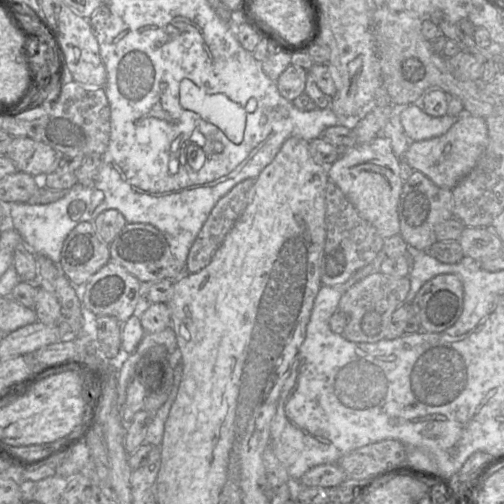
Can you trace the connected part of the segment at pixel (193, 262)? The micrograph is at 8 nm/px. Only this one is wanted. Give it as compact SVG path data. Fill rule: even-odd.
M245 179L217 202L190 248L186 261L189 273L197 273L210 263L226 235L246 209L254 189L255 179Z

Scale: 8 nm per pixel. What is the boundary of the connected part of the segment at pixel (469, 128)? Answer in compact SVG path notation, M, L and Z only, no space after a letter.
M464 113L445 134L410 142L403 160L414 171L423 173L438 187L452 189L476 166L487 145L488 128L485 118Z

